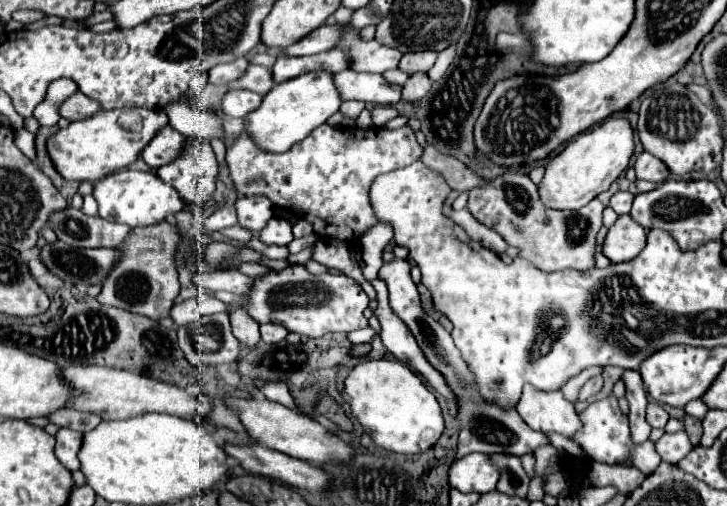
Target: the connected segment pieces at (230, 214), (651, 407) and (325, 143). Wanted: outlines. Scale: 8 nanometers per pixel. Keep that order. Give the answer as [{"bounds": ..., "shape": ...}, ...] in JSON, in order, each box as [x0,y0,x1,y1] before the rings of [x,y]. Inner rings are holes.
[{"bounds":[204,207,236,231],"shape":[[[220,207],[204,221],[204,227],[208,227],[210,231],[220,231],[220,229],[232,227],[232,225],[236,225],[236,209],[234,207]]]},{"bounds":[646,403,668,429],"shape":[[[648,403],[648,411],[646,411],[646,421],[652,425],[652,429],[664,429],[666,421],[668,421],[668,413],[658,405],[658,403]]]},{"bounds":[226,125,422,243],"shape":[[[320,125],[286,153],[262,153],[246,133],[240,133],[226,149],[230,177],[242,195],[264,195],[276,207],[294,211],[312,223],[318,237],[356,243],[378,223],[370,205],[372,181],[394,169],[420,159],[422,147],[410,127],[400,129],[360,129],[358,137],[348,129]]]}]

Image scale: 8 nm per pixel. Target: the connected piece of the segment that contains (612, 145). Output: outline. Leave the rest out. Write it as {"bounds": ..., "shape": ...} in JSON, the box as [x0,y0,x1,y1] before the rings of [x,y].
{"bounds":[538,119,634,211],"shape":[[[608,119],[592,131],[576,135],[556,157],[546,165],[544,179],[538,183],[538,193],[548,209],[578,211],[620,177],[634,153],[634,131],[628,119]]]}

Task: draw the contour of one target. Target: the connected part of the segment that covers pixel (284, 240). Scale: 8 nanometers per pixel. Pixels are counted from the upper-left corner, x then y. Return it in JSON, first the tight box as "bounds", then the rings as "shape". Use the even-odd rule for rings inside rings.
{"bounds":[260,217,292,245],"shape":[[[272,217],[266,229],[260,231],[260,241],[266,245],[288,245],[292,241],[292,225],[286,219]]]}

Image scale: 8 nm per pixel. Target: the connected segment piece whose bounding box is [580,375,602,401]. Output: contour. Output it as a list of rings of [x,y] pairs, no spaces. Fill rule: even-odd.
[[[596,375],[596,377],[592,377],[592,379],[582,387],[582,391],[580,391],[580,399],[584,401],[584,399],[596,395],[600,389],[602,389],[602,375]]]

